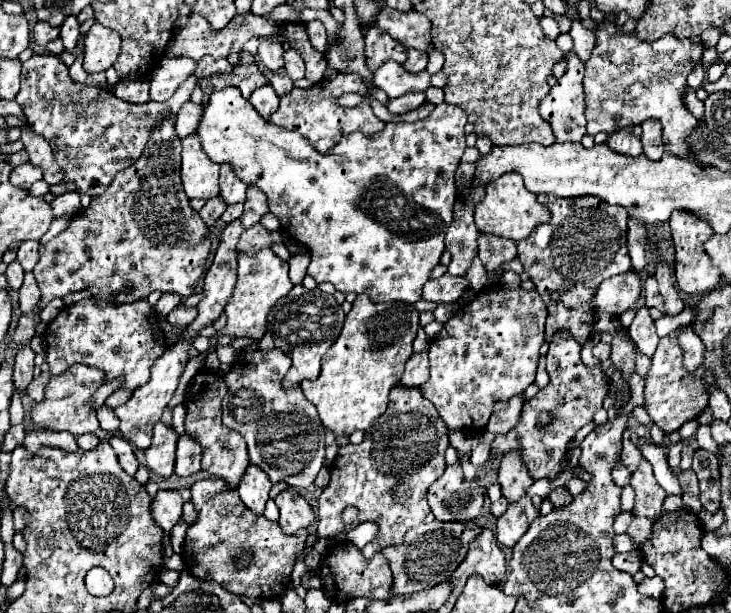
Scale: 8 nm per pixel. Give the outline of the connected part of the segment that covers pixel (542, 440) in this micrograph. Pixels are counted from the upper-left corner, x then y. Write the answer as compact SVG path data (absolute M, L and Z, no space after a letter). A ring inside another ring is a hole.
M558 330L554 334L554 340L550 342L548 354L546 354L546 370L550 374L550 384L546 388L540 388L538 394L524 404L520 424L514 428L514 432L506 436L496 436L492 442L490 458L480 466L486 474L494 468L496 456L504 456L510 450L518 450L522 454L522 460L534 480L538 478L554 478L560 474L560 464L564 456L568 454L566 446L576 436L576 432L592 422L594 412L602 408L602 400L608 394L608 378L602 374L600 366L588 368L580 360L580 344L566 332ZM550 412L552 420L548 426L538 428L538 414Z

